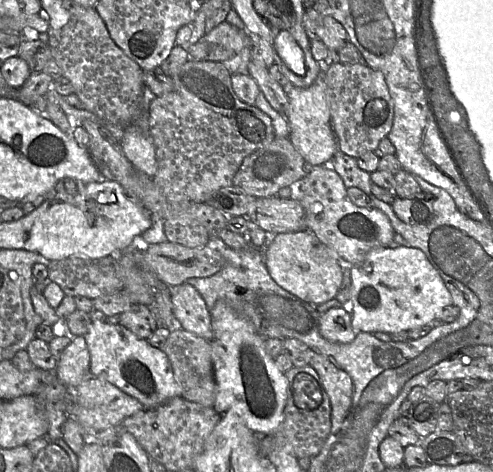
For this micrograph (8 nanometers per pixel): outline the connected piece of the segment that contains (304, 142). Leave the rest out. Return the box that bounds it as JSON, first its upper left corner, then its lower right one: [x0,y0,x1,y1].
[283,65,338,168]

